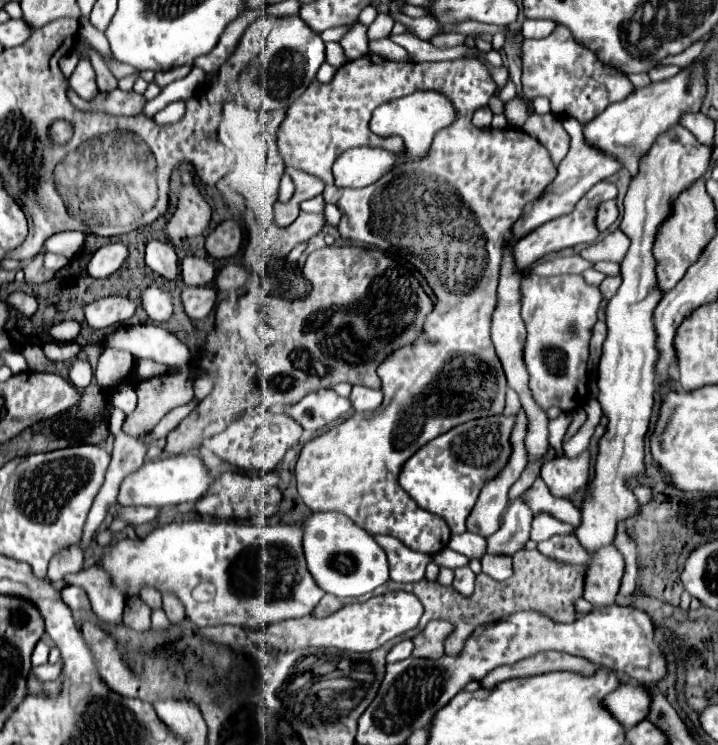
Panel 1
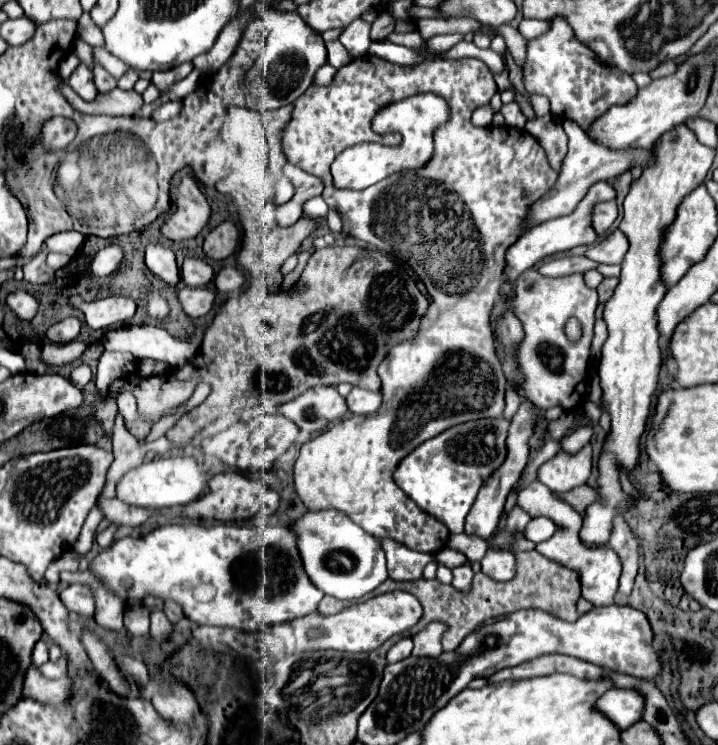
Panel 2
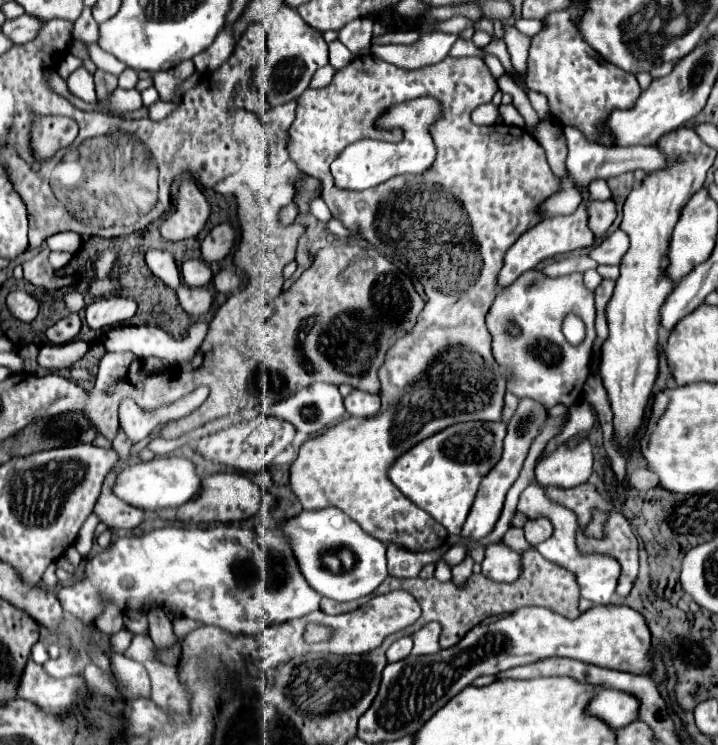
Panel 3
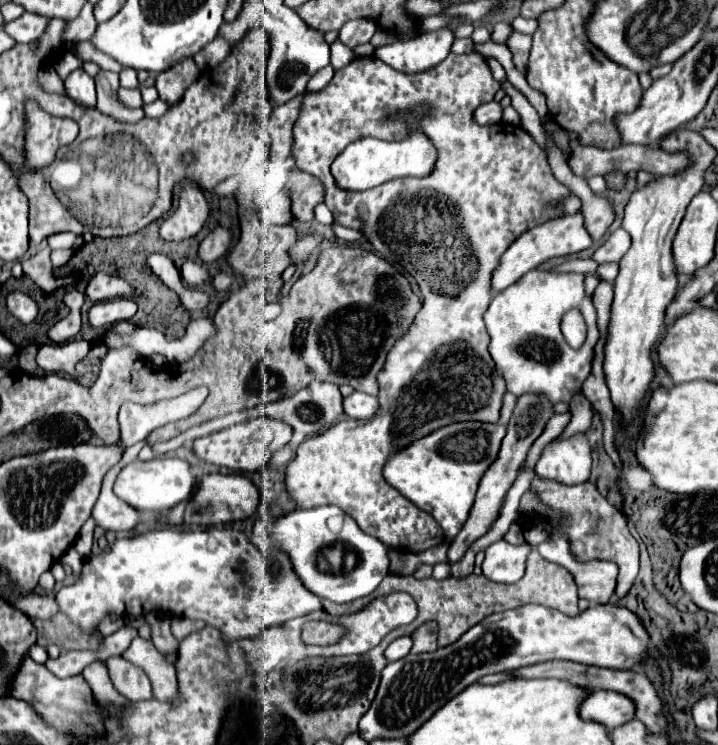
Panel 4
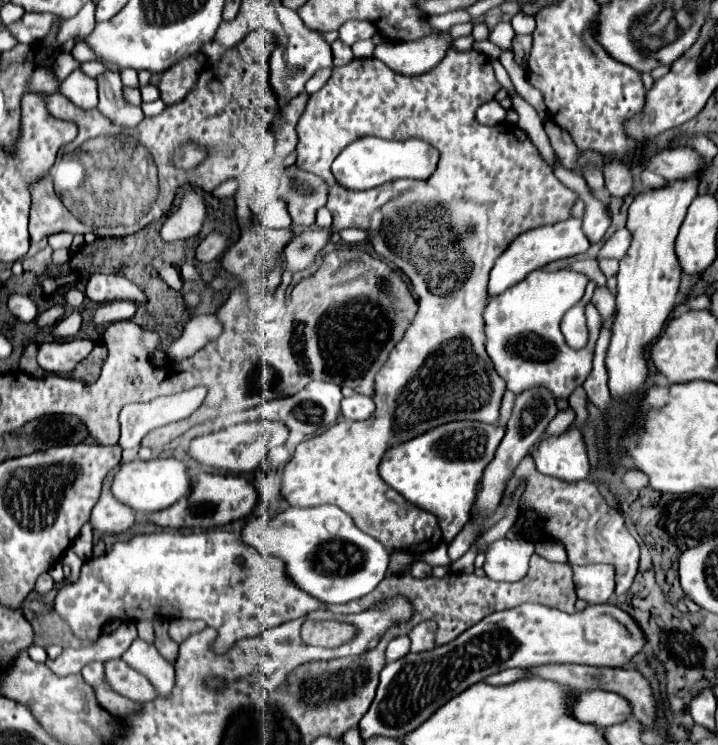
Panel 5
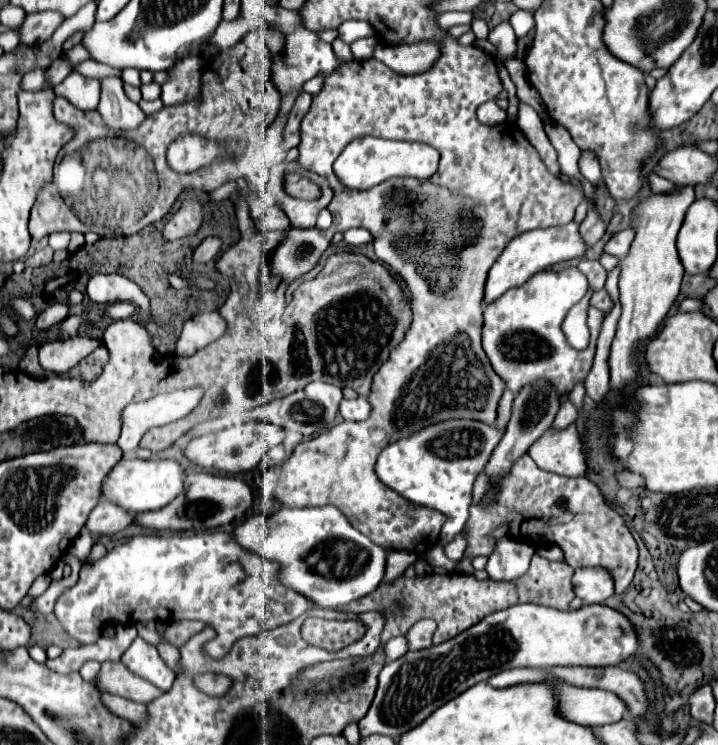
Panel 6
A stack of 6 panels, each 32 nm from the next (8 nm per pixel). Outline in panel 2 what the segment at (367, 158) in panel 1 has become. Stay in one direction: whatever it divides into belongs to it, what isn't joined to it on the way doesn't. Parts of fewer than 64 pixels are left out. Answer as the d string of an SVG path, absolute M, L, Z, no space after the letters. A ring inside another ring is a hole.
M414 94L410 98L392 102L384 108L380 108L372 120L374 132L398 132L402 134L402 144L396 148L388 148L382 144L358 144L352 148L346 148L332 164L332 176L336 188L352 188L362 190L368 188L382 178L390 176L392 172L406 170L406 168L420 168L424 162L432 156L432 136L434 130L450 120L450 106L442 96L436 94Z

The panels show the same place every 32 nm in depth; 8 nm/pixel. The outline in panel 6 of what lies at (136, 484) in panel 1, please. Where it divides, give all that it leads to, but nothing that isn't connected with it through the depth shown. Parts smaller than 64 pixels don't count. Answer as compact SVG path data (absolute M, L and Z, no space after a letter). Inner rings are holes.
M122 458L116 464L116 468L112 468L112 472L106 476L102 484L102 494L110 496L112 500L116 500L116 504L128 508L134 514L152 512L164 508L164 504L170 504L176 496L184 494L184 480L186 480L186 472L182 464L176 460Z

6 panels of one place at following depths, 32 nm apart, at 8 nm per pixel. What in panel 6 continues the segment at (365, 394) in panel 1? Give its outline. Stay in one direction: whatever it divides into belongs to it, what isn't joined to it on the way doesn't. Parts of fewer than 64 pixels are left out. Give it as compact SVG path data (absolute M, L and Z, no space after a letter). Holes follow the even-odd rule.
M352 398L352 400L342 400L340 402L340 414L344 416L344 420L366 420L372 412L372 406L368 402L368 398Z

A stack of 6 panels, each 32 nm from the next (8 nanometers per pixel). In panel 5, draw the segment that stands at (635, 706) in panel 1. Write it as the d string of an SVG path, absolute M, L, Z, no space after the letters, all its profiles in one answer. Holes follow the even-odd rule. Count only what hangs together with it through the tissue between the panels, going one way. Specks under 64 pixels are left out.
M606 690L576 692L574 716L580 722L592 722L598 724L600 728L608 728L628 720L632 716L632 706L616 692Z

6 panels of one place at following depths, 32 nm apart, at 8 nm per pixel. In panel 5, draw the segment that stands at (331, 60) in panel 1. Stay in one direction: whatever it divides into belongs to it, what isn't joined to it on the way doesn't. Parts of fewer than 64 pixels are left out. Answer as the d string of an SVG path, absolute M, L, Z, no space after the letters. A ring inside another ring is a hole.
M342 40L332 42L332 54L334 54L334 66L348 64L348 62L354 58L354 54L352 54L350 46L346 46Z

